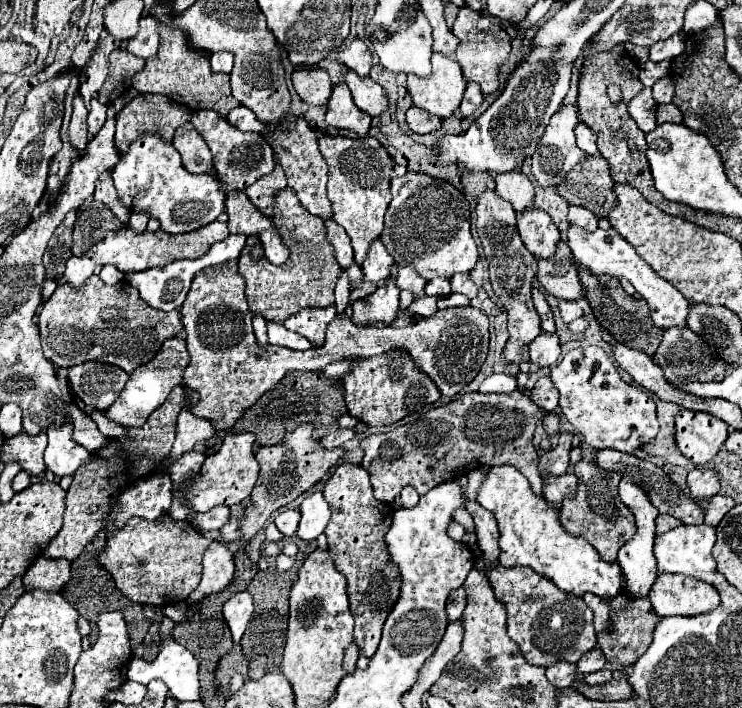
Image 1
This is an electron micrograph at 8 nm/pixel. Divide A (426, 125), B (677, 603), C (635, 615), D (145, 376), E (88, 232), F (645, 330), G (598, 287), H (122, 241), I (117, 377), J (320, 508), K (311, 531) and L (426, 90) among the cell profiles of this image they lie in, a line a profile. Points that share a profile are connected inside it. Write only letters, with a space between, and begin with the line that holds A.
A
B
C
D
E
F G
H
I
J K
L

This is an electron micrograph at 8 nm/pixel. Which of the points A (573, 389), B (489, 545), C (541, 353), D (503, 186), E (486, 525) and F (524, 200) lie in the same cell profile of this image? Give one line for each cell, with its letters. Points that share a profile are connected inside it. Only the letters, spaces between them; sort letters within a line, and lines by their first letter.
A
B E
C
D F

